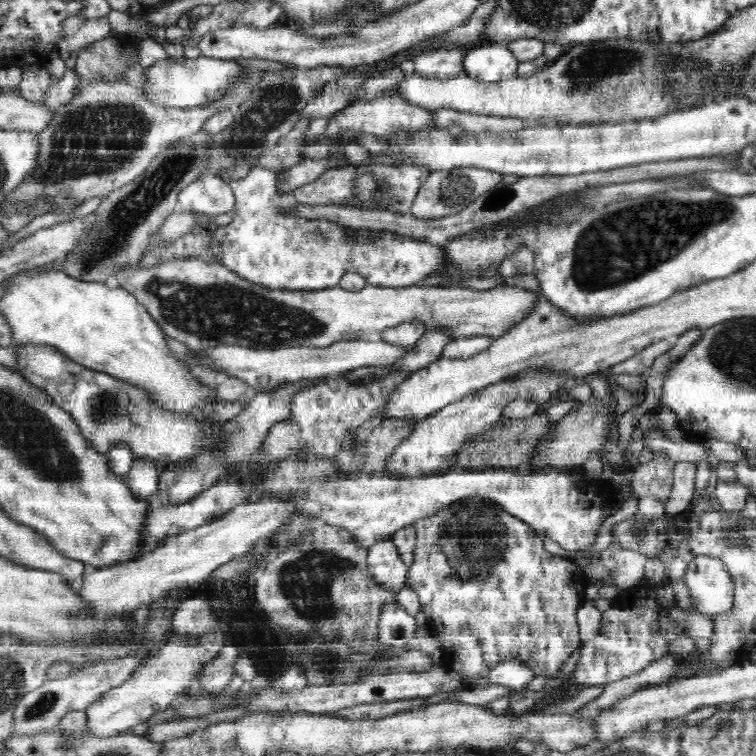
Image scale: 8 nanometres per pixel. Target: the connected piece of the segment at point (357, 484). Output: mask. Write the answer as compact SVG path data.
M296 449L282 458L277 458L276 461L265 461L261 467L256 466L253 459L233 462L232 465L226 465L223 478L232 478L233 482L240 482L241 486L249 491L249 501L280 498L285 502L295 503L300 512L316 518L319 525L339 525L347 528L358 538L359 545L366 549L372 548L382 538L394 536L405 526L412 525L426 516L437 514L443 508L462 502L463 499L493 500L510 515L528 523L540 538L550 538L568 552L589 550L595 544L598 528L606 519L603 518L602 510L592 508L584 492L576 487L578 481L574 482L568 471L558 468L547 468L546 472L536 472L530 476L521 475L510 468L481 470L452 468L419 479L396 479L383 473L380 475L372 475L364 471L344 473L342 468L339 468L336 457L328 458L318 456L310 450Z

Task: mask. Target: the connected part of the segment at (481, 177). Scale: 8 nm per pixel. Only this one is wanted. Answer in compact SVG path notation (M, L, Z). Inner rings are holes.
M458 167L446 172L443 170L432 171L416 194L416 200L414 200L410 212L416 218L424 219L444 218L458 214L475 202L484 192L495 188L494 186L501 182L502 176L502 173L478 167Z

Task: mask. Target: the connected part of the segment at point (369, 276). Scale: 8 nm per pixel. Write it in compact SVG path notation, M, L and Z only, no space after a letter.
M258 165L252 167L244 178L228 181L235 197L236 214L230 224L214 230L214 238L208 246L216 262L249 283L272 291L319 291L339 286L338 282L346 272L358 272L364 277L366 284L396 288L419 284L427 276L454 266L447 260L443 245L402 236L392 231L354 230L337 221L300 217L295 212L299 203L291 194L279 195L276 182L277 175L273 170Z

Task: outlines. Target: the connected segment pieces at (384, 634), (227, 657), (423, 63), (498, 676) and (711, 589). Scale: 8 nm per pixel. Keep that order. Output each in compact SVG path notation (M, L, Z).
M397 602L388 604L379 619L379 640L385 645L405 647L416 634L414 616L410 616Z
M234 645L224 647L218 658L206 664L202 678L197 679L196 688L202 692L226 691L232 676L236 674L235 662L240 656Z
M432 49L420 54L414 60L415 73L431 79L448 80L449 77L464 73L464 54L462 49Z
M502 660L492 669L488 676L477 682L504 685L513 691L520 692L536 678L529 666L520 660Z
M705 555L692 560L685 575L685 586L688 587L693 601L693 608L689 611L691 613L706 614L711 619L732 609L735 585L720 560Z

